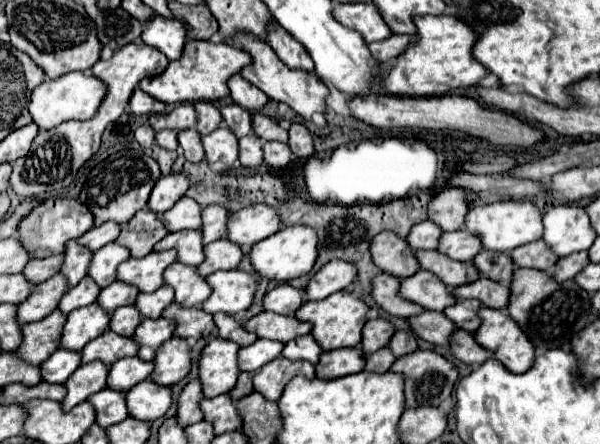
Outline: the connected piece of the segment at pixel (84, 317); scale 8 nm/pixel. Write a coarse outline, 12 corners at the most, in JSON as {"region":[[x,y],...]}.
{"region":[[97,303],[67,315],[61,349],[81,351],[107,331],[109,313]]}

